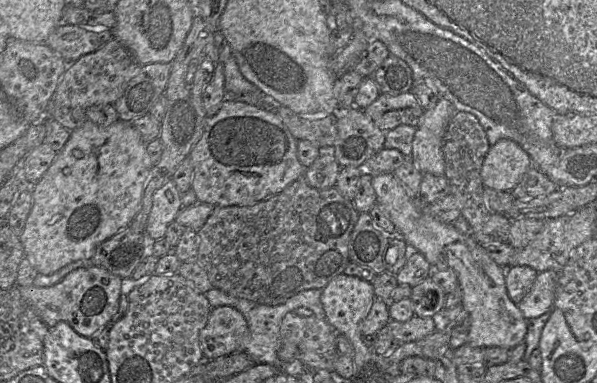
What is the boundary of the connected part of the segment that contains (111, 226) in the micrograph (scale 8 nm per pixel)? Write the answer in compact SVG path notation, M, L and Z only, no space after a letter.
M87 118L82 126L71 131L70 138L62 150L56 154L51 166L31 189L32 208L27 217L24 230L19 237L23 245L24 256L30 261L39 274L50 275L72 262L91 259L98 245L130 225L141 208L145 181L152 168L151 161L147 154L146 145L147 143L142 140L138 130L134 128L130 122L124 122L121 120L117 120L110 126L101 127Z

